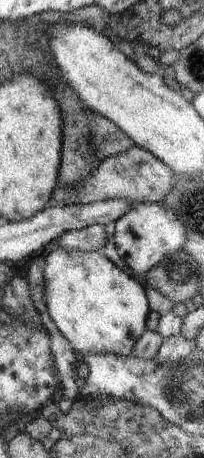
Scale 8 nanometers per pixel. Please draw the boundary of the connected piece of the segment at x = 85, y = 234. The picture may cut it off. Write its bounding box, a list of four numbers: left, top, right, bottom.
[55,224,108,253]

